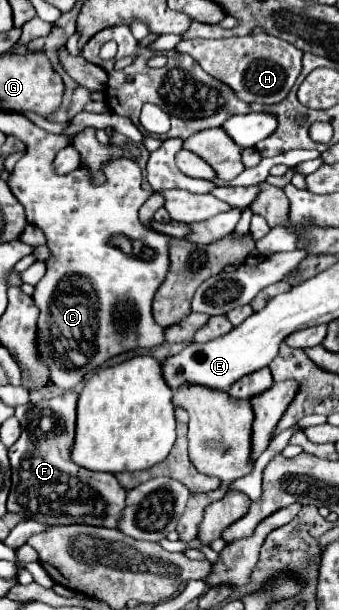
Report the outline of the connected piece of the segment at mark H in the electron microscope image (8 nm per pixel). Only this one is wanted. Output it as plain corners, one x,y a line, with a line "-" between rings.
267,33
229,39
185,39
177,45
177,51
191,55
209,75
233,87
239,99
263,105
273,105
287,97
301,73
303,57
303,51
299,51
295,45

